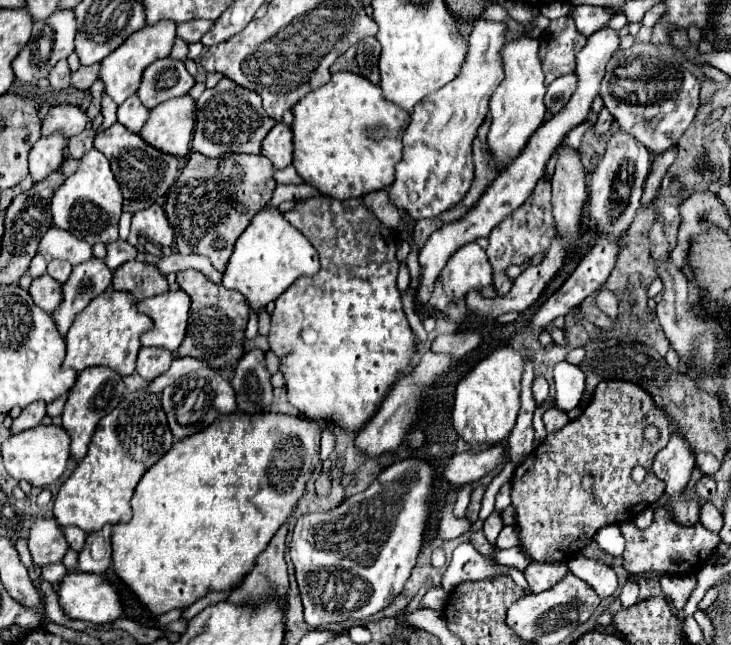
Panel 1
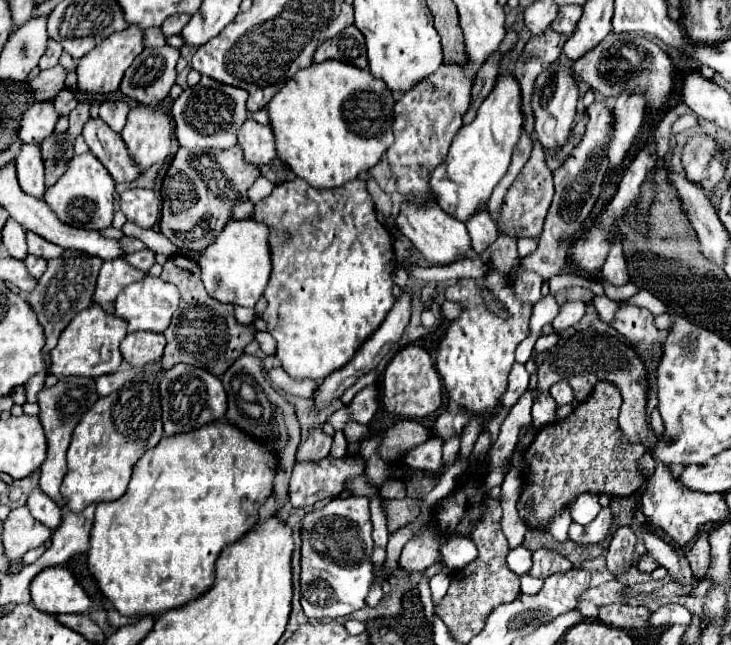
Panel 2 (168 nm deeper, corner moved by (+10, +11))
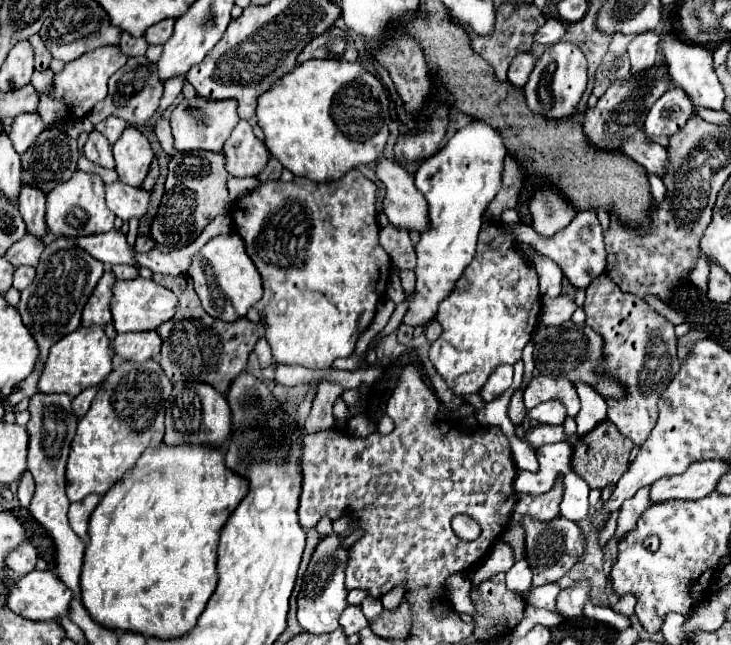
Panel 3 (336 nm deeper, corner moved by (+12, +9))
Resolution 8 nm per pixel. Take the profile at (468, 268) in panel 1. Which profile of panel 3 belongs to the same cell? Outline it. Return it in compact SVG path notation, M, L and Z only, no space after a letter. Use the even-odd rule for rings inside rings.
M380 157L376 163L376 177L386 185L382 205L388 221L406 231L424 231L428 227L428 207L414 185L414 175L394 159Z

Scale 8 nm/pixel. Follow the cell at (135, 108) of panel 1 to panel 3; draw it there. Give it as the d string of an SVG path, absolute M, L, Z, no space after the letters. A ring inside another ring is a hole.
M108 117L106 121L96 125L96 131L100 131L110 141L110 145L114 145L120 139L124 129L126 129L126 123L120 117Z

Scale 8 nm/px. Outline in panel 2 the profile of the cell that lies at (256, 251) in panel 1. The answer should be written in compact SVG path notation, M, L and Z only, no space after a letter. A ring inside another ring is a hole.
M254 217L230 221L222 229L218 239L198 257L198 265L202 267L202 283L206 291L222 303L254 307L256 301L262 297L272 271L268 243L270 231L260 221L254 221Z

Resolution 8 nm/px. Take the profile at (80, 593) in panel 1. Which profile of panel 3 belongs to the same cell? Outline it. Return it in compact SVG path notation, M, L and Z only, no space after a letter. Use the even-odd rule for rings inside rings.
M34 569L10 587L8 607L26 619L50 621L68 615L70 599L72 591L52 571Z

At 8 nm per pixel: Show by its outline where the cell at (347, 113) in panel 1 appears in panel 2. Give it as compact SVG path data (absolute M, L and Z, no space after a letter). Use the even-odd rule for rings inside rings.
M322 61L298 71L268 103L270 125L276 137L278 157L304 181L314 187L332 189L352 179L364 177L382 157L382 153L394 143L392 135L392 107L386 105L390 99L386 85L372 77L370 71L358 69L342 61Z

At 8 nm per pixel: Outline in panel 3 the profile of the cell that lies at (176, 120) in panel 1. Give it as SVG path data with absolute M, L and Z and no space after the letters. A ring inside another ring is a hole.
M126 127L122 137L114 143L114 163L116 173L122 183L128 183L136 189L142 187L148 167L154 159L154 151L150 147L150 141L136 129Z

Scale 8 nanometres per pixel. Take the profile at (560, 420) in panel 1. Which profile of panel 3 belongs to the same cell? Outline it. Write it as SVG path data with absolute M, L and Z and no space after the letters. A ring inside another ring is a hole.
M538 375L532 379L532 383L524 391L524 405L528 411L552 399L560 399L570 417L575 418L580 411L578 394L568 379L552 379L546 375Z

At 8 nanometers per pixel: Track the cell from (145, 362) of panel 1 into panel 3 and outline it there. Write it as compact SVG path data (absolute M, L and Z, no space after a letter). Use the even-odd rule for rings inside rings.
M156 331L144 333L120 333L114 339L114 351L118 357L128 361L146 361L160 353L162 339Z

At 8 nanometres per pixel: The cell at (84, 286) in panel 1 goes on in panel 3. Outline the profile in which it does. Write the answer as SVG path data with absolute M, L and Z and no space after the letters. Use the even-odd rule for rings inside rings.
M56 237L46 245L44 253L40 255L40 263L36 265L36 279L22 291L22 299L18 305L22 323L30 329L32 337L38 343L40 359L46 359L48 349L56 341L80 327L82 309L102 273L104 265L88 255L84 249L76 247L72 239Z

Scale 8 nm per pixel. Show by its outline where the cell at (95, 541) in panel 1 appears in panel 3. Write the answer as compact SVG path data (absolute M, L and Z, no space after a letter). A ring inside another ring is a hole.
M88 495L80 503L72 503L68 511L70 526L80 539L86 539L86 529L88 529L88 519L90 513L96 509L100 501L100 495Z

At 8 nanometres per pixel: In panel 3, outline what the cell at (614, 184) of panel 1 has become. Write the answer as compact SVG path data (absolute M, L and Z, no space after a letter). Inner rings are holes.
M644 31L628 43L632 75L636 75L636 73L640 73L646 67L652 67L656 63L656 59L658 59L658 41L660 41L658 31Z

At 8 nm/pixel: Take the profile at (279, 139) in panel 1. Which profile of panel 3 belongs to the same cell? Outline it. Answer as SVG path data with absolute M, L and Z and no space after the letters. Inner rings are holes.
M244 119L234 127L220 153L224 155L226 171L230 171L232 177L258 177L270 157L266 145L256 139L252 125Z

